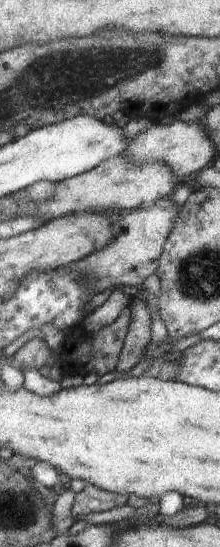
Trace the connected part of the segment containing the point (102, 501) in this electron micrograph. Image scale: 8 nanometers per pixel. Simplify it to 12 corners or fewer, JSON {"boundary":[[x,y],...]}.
{"boundary":[[88,483],[76,494],[72,514],[112,510],[129,495],[105,491]]}

